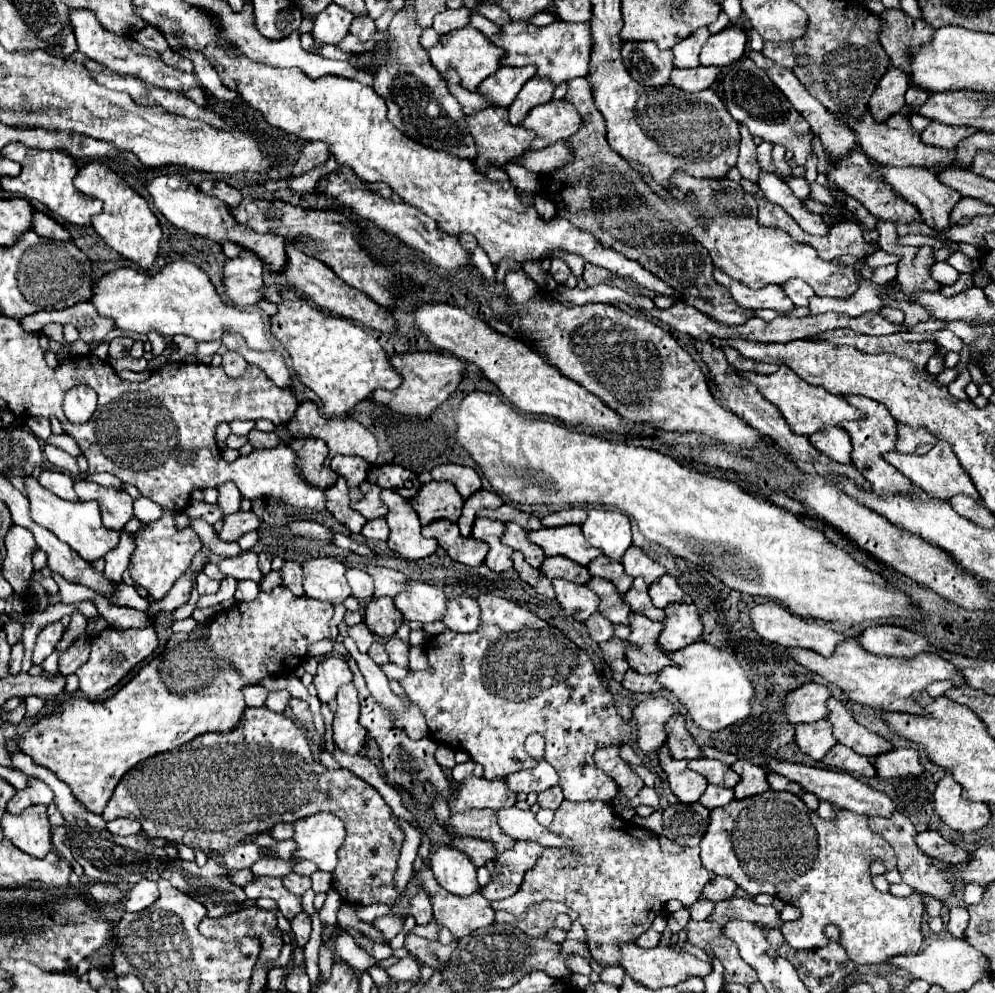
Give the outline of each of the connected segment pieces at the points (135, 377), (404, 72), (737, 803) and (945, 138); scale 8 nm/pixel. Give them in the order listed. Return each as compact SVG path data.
M146 369L144 372L132 372L130 370L122 370L118 373L118 376L122 380L127 380L130 382L141 382L149 378L151 371Z
M406 4L406 10L400 10L388 28L390 42L386 44L386 54L374 74L374 90L386 100L388 106L388 120L404 134L410 136L414 142L420 142L432 150L448 152L452 156L464 158L464 160L476 160L476 144L472 142L472 134L468 134L468 124L464 122L464 114L460 110L460 104L456 98L448 92L446 82L440 78L440 74L434 70L428 52L420 46L420 26L416 22L416 14L412 14L412 6Z
M768 790L764 794L732 800L728 806L714 808L710 812L708 830L700 842L700 858L702 866L718 876L732 878L742 890L750 896L756 894L772 894L786 904L798 906L801 917L797 921L783 923L781 932L788 944L796 950L812 950L828 944L824 936L824 926L836 924L842 930L840 944L846 948L848 956L856 964L880 964L896 954L916 954L922 948L922 916L924 904L918 892L908 897L895 897L882 894L874 888L870 878L870 862L882 860L888 870L896 868L896 854L888 842L876 836L868 828L868 818L856 812L840 810L834 820L822 820L816 812L808 810L806 804L788 792Z
M930 122L922 132L922 140L926 144L938 146L938 148L956 148L960 140L964 140L972 134L976 134L976 130L972 130L972 126L948 126L948 124L940 124L940 122Z

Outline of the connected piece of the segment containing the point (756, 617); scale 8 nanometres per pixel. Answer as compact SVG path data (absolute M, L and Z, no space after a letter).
M762 602L762 604L756 604L752 610L750 610L750 620L752 620L752 626L756 628L756 634L768 642L774 642L774 644L782 644L782 646L788 646L788 648L808 648L808 650L814 650L822 656L830 656L836 646L840 642L846 640L844 634L840 632L834 632L830 630L828 626L812 620L812 618L802 618L802 616L796 616L792 612L788 612L784 606L780 606L778 602Z

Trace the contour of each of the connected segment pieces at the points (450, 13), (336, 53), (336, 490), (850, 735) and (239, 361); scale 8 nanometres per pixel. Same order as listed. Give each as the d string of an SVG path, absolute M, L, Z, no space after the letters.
M458 8L458 10L446 10L434 18L432 28L444 36L452 32L454 28L464 28L464 24L470 22L470 10L468 8Z
M322 44L320 49L316 53L324 58L329 58L333 60L348 60L349 54L341 52L335 45L331 44Z
M338 478L334 486L326 488L326 510L340 522L344 524L350 532L360 532L362 526L366 524L366 518L358 514L356 510L350 508L350 498L348 498L348 486L344 478Z
M834 696L828 698L826 706L828 706L828 720L834 726L834 738L840 744L844 744L844 746L852 748L856 754L862 754L868 758L876 758L878 754L892 750L892 744L888 740L884 740L882 736L860 726L838 698L834 698Z
M224 352L222 354L222 366L226 370L228 376L236 378L244 372L244 368L248 366L248 362L244 362L244 358L240 354L234 354L234 352Z

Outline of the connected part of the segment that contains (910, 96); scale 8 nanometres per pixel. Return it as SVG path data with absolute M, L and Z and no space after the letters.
M912 86L906 92L906 104L908 106L922 106L926 102L926 98L928 98L928 94L924 90L918 90L918 88L912 88Z

